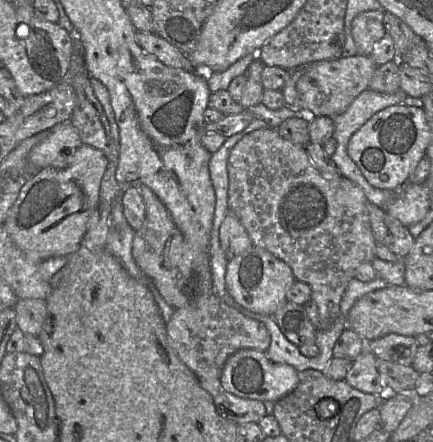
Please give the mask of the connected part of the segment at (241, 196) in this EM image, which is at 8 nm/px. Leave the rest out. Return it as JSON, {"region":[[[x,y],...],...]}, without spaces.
{"region":[[[270,126],[246,134],[228,157],[228,208],[247,230],[253,246],[268,250],[292,269],[295,279],[311,288],[311,299],[319,308],[322,329],[329,328],[341,316],[340,303],[348,283],[359,266],[376,257],[376,239],[372,232],[367,198],[361,188],[340,175],[326,178],[313,165],[305,147],[282,138]]]}

